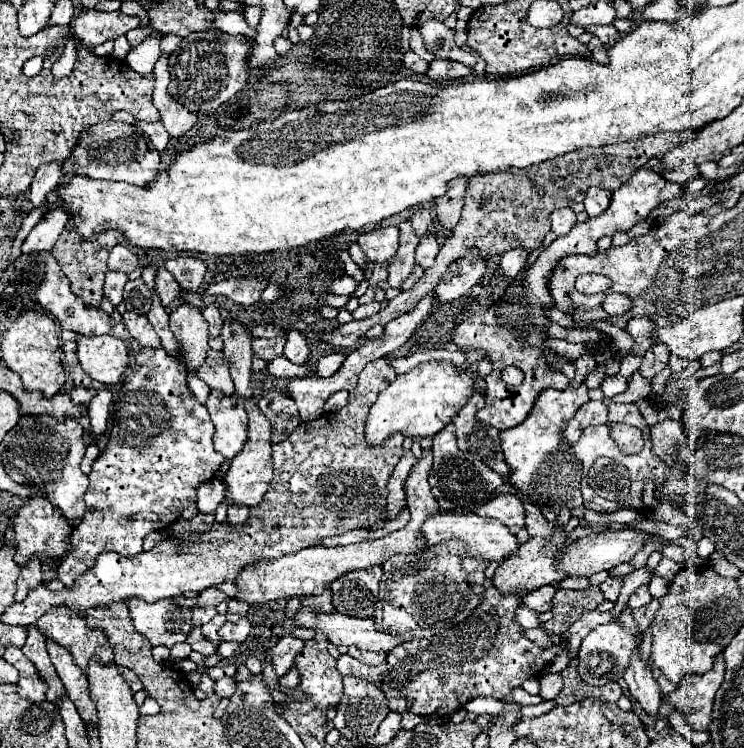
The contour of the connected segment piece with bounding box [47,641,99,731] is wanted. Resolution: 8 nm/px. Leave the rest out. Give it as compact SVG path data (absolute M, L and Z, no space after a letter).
M47 641L47 651L55 665L55 671L63 679L69 699L75 703L75 707L79 709L83 719L91 719L91 727L95 727L95 731L97 731L99 727L95 723L95 703L89 697L89 687L87 687L87 679L85 679L83 671L73 663L71 655L57 643Z

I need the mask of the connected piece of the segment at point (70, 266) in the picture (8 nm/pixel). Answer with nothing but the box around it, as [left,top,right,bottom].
[51,216,123,307]

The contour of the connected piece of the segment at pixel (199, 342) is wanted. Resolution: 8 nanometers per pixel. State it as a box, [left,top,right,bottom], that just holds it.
[169,303,209,373]

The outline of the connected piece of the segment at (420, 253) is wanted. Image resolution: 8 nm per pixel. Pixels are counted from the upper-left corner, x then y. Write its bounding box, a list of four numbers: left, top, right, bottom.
[415,235,439,269]

